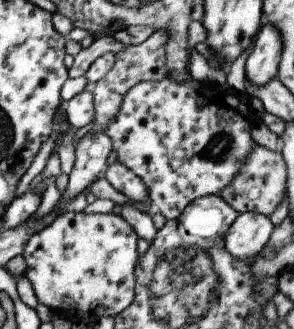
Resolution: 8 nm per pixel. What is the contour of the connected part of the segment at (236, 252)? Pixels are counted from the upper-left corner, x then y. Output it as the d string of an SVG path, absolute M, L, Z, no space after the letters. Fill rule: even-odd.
M255 212L238 215L224 237L227 253L238 261L260 256L273 233L273 224L268 216Z

